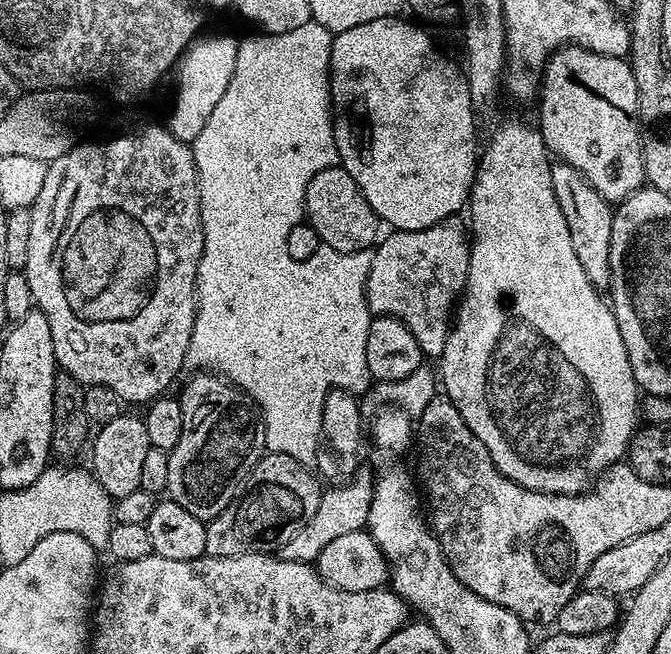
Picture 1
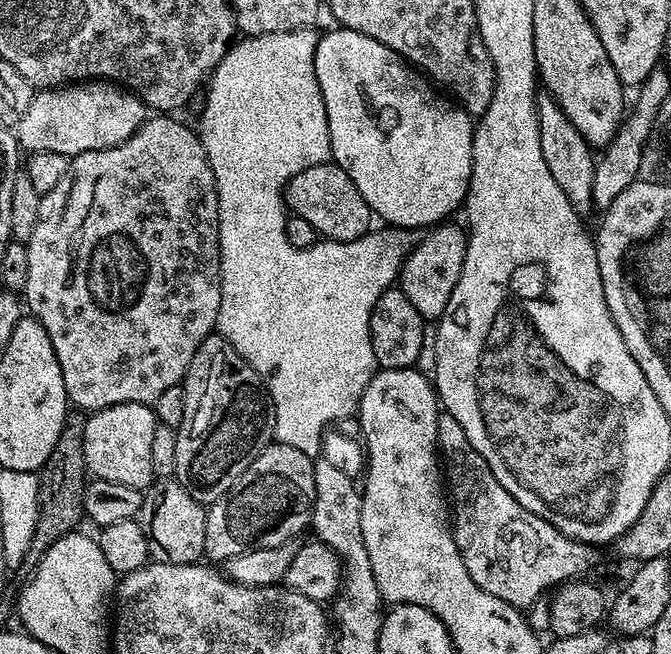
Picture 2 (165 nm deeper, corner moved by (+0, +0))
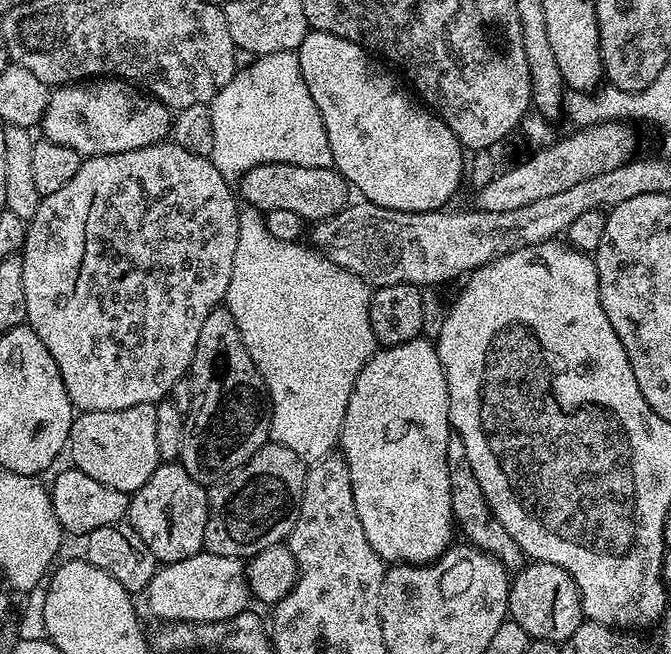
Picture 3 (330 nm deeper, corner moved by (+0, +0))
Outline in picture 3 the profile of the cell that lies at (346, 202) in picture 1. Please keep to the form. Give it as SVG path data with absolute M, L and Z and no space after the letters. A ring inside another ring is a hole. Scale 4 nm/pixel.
M286 162L259 164L238 180L238 196L244 200L249 209L261 214L270 210L291 210L306 222L328 220L338 214L349 203L349 185L335 167L315 168L314 166L298 166ZM240 184L240 188L239 188Z

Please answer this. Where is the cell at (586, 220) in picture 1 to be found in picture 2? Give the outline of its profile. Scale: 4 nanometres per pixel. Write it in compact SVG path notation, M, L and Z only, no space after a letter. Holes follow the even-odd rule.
M547 94L536 97L536 114L538 116L538 142L542 146L542 158L546 158L546 166L558 182L562 194L570 198L577 212L584 214L592 208L592 186L596 160L593 149L578 134L578 130L558 105L556 99ZM593 152L593 156L592 156Z

